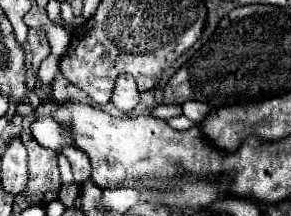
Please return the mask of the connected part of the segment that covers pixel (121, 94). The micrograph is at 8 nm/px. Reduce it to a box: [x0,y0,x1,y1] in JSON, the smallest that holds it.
[112,74,138,112]

